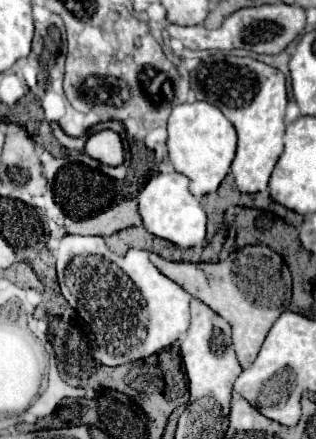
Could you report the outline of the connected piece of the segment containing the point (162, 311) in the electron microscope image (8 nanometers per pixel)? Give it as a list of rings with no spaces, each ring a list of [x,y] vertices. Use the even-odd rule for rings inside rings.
[[[66,235],[62,241],[60,241],[60,247],[56,251],[56,269],[58,269],[58,283],[60,283],[60,289],[62,289],[62,295],[66,297],[68,305],[88,323],[90,331],[94,333],[94,339],[96,339],[96,345],[100,351],[96,351],[94,359],[100,363],[100,365],[106,365],[106,367],[118,367],[118,365],[124,365],[124,363],[130,363],[130,361],[138,361],[138,359],[146,359],[166,347],[170,347],[174,341],[178,341],[186,331],[188,331],[188,323],[190,323],[190,299],[192,295],[186,293],[180,285],[176,285],[174,281],[170,281],[168,277],[164,277],[148,259],[148,251],[142,251],[142,249],[130,249],[124,257],[118,257],[116,253],[112,253],[104,239],[102,237],[82,237],[82,235]]]

